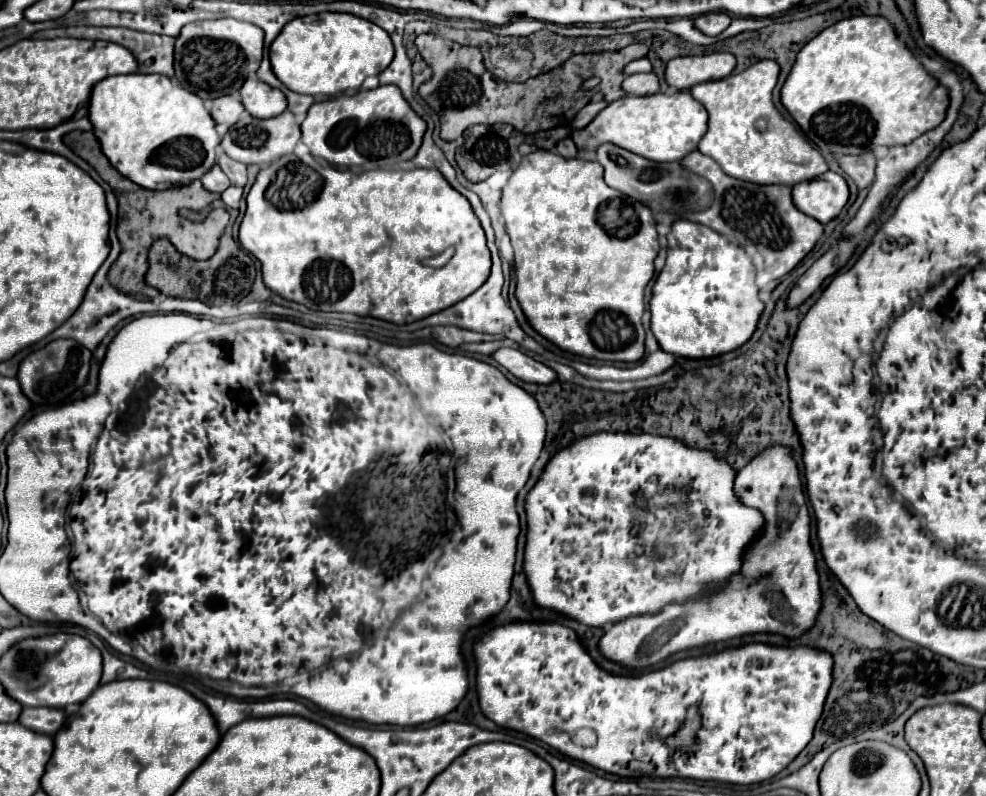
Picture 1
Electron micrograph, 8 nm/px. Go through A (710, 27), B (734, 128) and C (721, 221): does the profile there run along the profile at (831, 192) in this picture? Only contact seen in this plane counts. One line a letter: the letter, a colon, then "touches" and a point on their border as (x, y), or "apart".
A: apart
B: touches (809, 179)
C: touches (802, 211)

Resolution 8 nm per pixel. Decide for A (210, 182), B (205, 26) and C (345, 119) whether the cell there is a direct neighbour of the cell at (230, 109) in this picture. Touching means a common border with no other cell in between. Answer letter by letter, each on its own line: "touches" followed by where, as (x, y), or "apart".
A: apart
B: touches (228, 96)
C: apart

